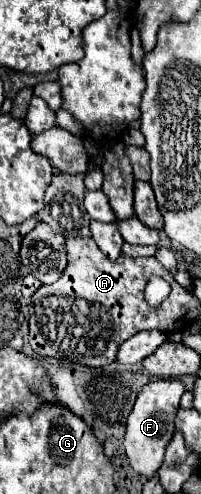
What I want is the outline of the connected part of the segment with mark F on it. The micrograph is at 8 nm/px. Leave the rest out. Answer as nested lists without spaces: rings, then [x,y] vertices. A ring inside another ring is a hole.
[[[155,380],[145,384],[137,396],[137,402],[127,418],[127,434],[125,434],[123,446],[131,468],[137,474],[141,474],[141,478],[151,478],[153,474],[157,474],[159,466],[163,464],[165,444],[171,440],[175,432],[173,418],[179,410],[179,400],[183,392],[185,392],[185,386],[181,380]]]

